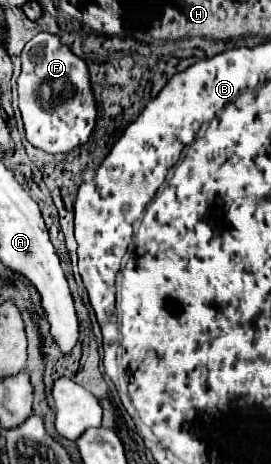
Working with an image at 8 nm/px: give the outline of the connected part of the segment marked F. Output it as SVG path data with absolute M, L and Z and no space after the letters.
M37 33L23 47L21 63L23 63L23 69L21 69L21 75L17 77L17 91L19 91L19 109L23 115L27 141L45 153L67 153L77 145L85 143L97 119L97 109L95 109L93 93L89 87L87 65L77 55L73 55L71 49L63 45L57 35L51 35L51 33Z

